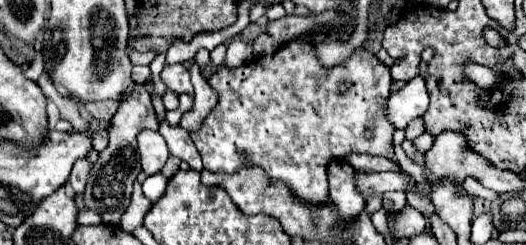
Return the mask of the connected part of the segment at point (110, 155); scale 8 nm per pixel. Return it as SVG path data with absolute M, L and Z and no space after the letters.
M135 86L135 90L131 92L131 96L127 96L117 114L111 120L111 128L109 128L109 146L99 152L99 160L91 166L91 174L87 178L87 186L83 192L83 200L85 206L97 214L101 214L105 224L119 224L123 212L129 206L131 200L131 186L137 180L137 174L141 172L141 164L139 164L139 154L137 154L137 134L141 130L158 131L159 124L155 118L155 110L151 104L151 96L145 90L145 86Z

